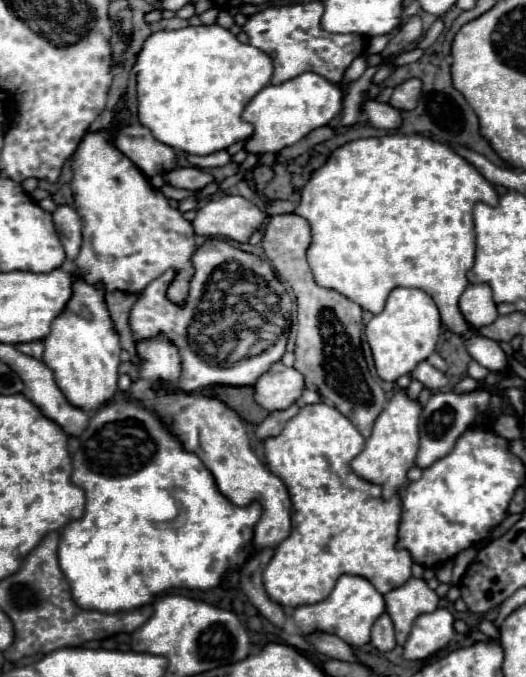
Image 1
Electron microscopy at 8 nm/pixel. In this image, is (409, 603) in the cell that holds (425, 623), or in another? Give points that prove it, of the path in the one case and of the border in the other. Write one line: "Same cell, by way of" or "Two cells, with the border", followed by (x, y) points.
Two cells, with the border (402, 648), (410, 635), (414, 620), (420, 614), (434, 612), (434, 610), (439, 608)

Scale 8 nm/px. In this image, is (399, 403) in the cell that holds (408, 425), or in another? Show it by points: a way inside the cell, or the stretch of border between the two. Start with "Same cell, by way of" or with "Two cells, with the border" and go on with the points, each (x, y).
Same cell, by way of (407, 414)

